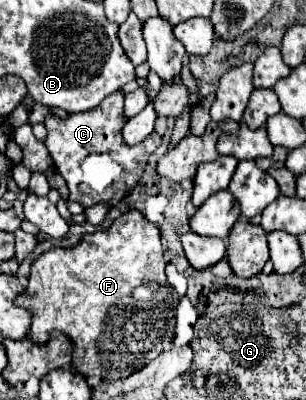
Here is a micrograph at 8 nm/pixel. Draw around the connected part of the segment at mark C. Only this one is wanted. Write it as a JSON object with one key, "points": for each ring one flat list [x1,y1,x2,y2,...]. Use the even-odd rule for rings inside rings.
{"points":[[115,92,107,96,99,104,99,108,69,114,67,118,49,116,45,120,45,146,51,154,53,166,59,174,63,174,71,192,69,198,83,204,85,208,97,202,109,202,111,206,115,206,123,198,123,194,139,182,149,156,161,144,161,136,155,132,137,146,125,144,121,136,121,128,127,122,123,118,123,98,123,92]]}

